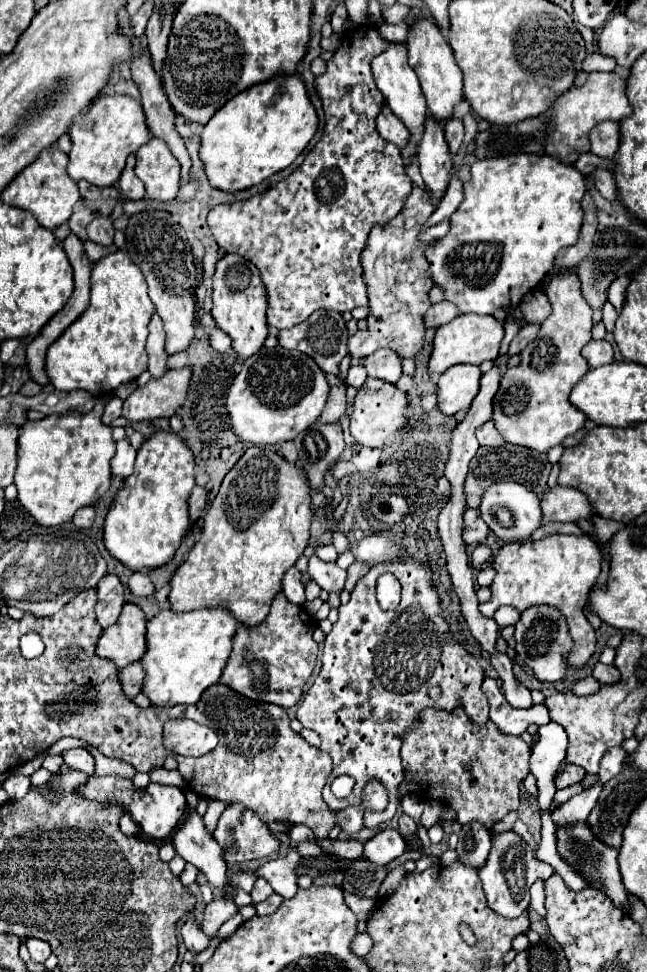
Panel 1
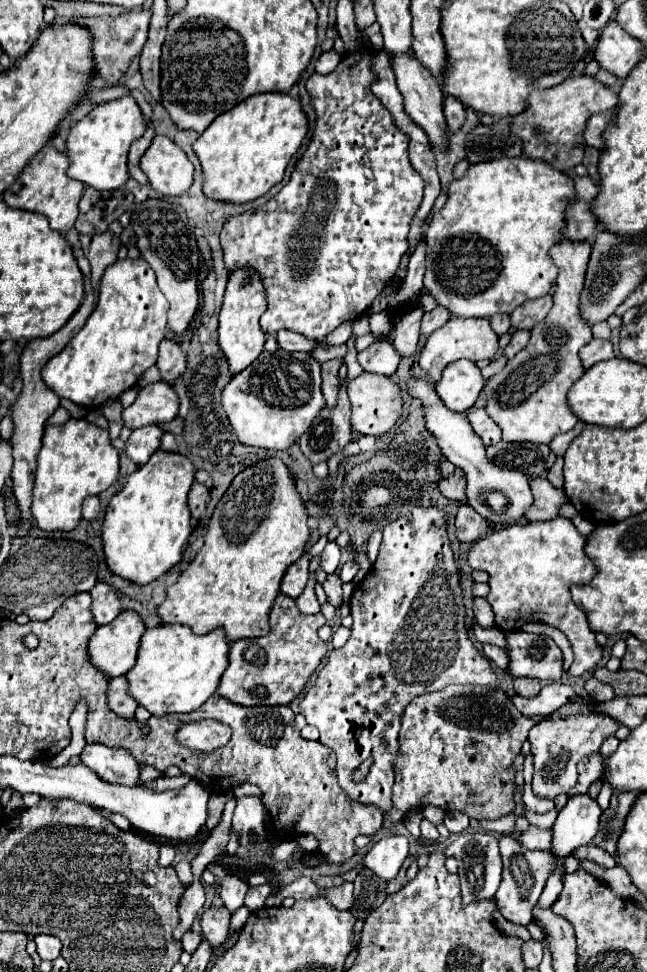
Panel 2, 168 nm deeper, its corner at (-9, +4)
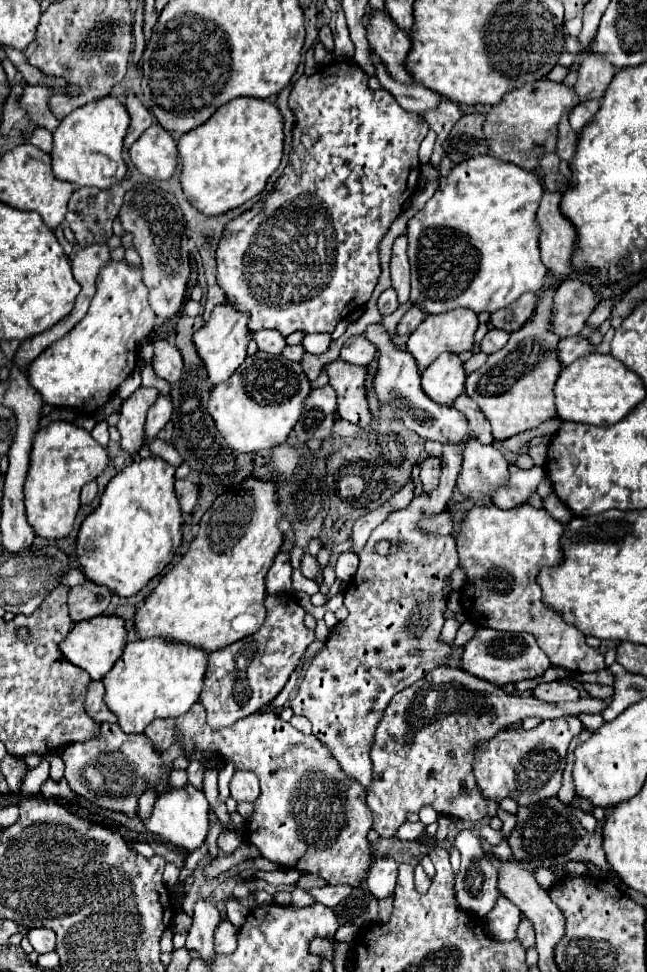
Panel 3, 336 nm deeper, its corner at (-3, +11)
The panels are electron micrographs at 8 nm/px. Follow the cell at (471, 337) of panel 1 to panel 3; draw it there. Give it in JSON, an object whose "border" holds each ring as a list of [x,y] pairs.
{"border":[[[468,308],[450,310],[450,312],[444,312],[444,314],[436,314],[436,316],[426,316],[424,322],[416,328],[416,332],[412,332],[412,336],[408,338],[406,350],[416,358],[420,370],[424,370],[442,352],[460,354],[464,350],[472,350],[476,328],[478,328],[478,316],[474,312],[470,312]]]}

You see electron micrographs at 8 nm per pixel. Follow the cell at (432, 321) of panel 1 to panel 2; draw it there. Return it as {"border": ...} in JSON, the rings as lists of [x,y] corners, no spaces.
{"border":[[[436,307],[436,309],[432,309],[432,311],[428,311],[428,313],[424,313],[424,317],[422,317],[422,335],[430,335],[430,333],[434,333],[438,327],[442,327],[448,319],[450,319],[452,315],[448,313],[448,311],[444,311],[444,307]]]}

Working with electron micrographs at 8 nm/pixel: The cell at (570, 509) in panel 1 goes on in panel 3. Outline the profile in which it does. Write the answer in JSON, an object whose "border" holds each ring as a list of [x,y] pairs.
{"border":[[[508,466],[508,484],[504,488],[496,488],[490,494],[490,500],[498,508],[516,508],[528,502],[528,496],[536,492],[536,486],[544,478],[544,470],[534,466],[530,470],[520,470],[518,466]]]}

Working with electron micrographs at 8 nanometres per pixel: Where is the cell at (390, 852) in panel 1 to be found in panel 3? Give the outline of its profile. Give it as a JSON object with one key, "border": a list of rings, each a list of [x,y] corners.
{"border":[[[376,858],[368,876],[366,876],[366,890],[372,892],[374,898],[388,898],[394,892],[398,878],[398,866],[394,858]]]}

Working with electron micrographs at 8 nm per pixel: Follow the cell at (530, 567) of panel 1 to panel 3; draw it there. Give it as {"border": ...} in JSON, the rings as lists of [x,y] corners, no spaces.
{"border":[[[522,504],[520,508],[500,510],[496,506],[472,506],[464,518],[462,528],[456,536],[458,544],[458,566],[466,574],[466,584],[460,592],[460,604],[464,608],[464,614],[474,626],[482,628],[494,628],[494,630],[510,630],[510,632],[528,632],[538,640],[538,646],[544,650],[544,654],[550,658],[554,666],[562,666],[572,672],[594,672],[604,668],[604,656],[590,648],[584,642],[584,634],[578,628],[572,628],[564,624],[564,620],[550,612],[542,604],[542,592],[536,584],[536,574],[542,566],[556,566],[562,562],[562,550],[560,550],[560,536],[562,536],[562,524],[556,522],[546,510],[534,508],[530,504]]]}

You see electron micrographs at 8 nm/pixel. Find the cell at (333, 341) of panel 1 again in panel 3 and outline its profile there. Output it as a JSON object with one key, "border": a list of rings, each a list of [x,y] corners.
{"border":[[[258,330],[252,334],[252,338],[258,344],[258,350],[268,354],[280,354],[286,346],[286,338],[274,330]]]}

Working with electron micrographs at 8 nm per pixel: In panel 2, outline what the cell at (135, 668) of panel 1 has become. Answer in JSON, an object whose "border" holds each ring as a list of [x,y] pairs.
{"border":[[[120,675],[120,677],[112,679],[110,689],[108,689],[108,705],[112,707],[112,711],[116,711],[116,715],[134,717],[134,711],[136,711],[138,703],[128,693],[128,679],[126,679],[126,675]]]}

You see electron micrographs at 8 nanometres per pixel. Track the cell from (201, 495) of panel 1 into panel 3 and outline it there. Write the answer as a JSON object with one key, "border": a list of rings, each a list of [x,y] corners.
{"border":[[[176,480],[174,492],[178,496],[180,510],[184,514],[190,514],[194,510],[194,506],[198,504],[198,486],[194,482],[190,482],[190,480]]]}

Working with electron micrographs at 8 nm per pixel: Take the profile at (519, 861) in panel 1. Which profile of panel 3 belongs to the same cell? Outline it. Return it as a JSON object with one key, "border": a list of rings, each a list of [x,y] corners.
{"border":[[[500,896],[496,908],[484,916],[484,924],[486,924],[488,934],[498,942],[516,940],[518,922],[520,922],[518,908],[514,904],[510,904],[510,900],[506,900],[504,896]]]}

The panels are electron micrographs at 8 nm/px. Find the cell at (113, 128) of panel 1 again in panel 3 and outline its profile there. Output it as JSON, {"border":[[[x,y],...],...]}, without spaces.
{"border":[[[106,96],[72,110],[54,130],[54,146],[50,152],[54,176],[70,184],[96,186],[100,190],[108,190],[118,184],[126,176],[122,140],[126,136],[128,122],[130,118],[124,104],[114,96]]]}

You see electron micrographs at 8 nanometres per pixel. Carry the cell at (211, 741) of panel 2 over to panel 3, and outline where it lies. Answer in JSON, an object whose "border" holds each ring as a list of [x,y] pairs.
{"border":[[[268,594],[266,600],[266,620],[260,626],[260,630],[244,640],[238,640],[226,648],[220,648],[216,652],[208,654],[208,668],[204,676],[204,686],[200,692],[200,704],[206,708],[208,724],[210,728],[224,728],[230,726],[250,714],[256,714],[264,706],[268,706],[276,694],[284,688],[290,674],[296,670],[300,658],[304,656],[306,648],[314,642],[314,632],[304,626],[304,608],[298,604],[294,594]]]}

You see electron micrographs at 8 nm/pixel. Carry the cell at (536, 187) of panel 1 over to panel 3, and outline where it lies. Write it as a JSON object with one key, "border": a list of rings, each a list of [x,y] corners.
{"border":[[[476,156],[476,158],[462,160],[460,164],[456,164],[446,178],[440,178],[440,186],[438,186],[436,194],[408,222],[406,236],[408,236],[408,260],[410,260],[410,282],[412,282],[410,302],[426,314],[442,314],[442,312],[448,312],[454,308],[470,308],[476,314],[480,314],[480,312],[496,312],[498,308],[512,304],[514,300],[518,300],[526,292],[538,292],[544,286],[544,278],[546,278],[546,266],[542,264],[540,250],[538,250],[538,224],[536,224],[536,210],[538,210],[538,202],[542,198],[542,192],[544,192],[544,188],[542,188],[536,174],[522,170],[516,164],[494,160],[492,156]]]}

